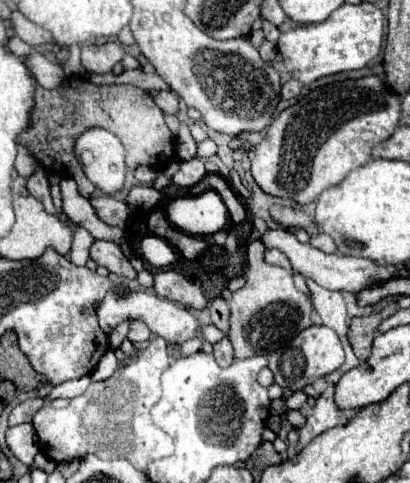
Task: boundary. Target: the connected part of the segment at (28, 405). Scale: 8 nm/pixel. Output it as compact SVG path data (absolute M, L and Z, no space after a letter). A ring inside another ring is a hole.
M33 397L33 399L27 399L27 401L19 403L9 415L9 425L13 427L13 425L19 425L19 423L29 423L33 419L33 415L41 409L43 403L45 401L39 399L39 397Z

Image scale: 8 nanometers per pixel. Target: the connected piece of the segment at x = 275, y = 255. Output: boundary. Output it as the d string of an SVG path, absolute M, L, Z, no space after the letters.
M277 249L265 251L265 261L267 261L267 263L271 263L271 265L279 265L279 267L283 267L283 269L291 269L289 259L287 259L281 251L277 251Z

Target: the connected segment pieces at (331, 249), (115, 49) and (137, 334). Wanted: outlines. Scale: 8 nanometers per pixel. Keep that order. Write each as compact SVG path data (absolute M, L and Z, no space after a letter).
M319 233L319 235L311 237L311 241L309 241L309 243L311 243L313 247L317 247L317 249L325 251L325 253L335 253L335 251L337 251L337 247L335 247L333 239L331 239L329 235L325 235L325 233Z
M119 43L85 45L81 47L81 65L89 73L109 73L115 63L123 59L125 51Z
M131 321L127 339L133 341L133 343L145 343L145 341L151 339L151 331L149 331L149 327L143 321Z

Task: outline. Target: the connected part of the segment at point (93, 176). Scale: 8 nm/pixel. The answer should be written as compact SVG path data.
M101 127L87 129L75 143L75 155L97 189L107 195L123 189L125 149L113 133Z

